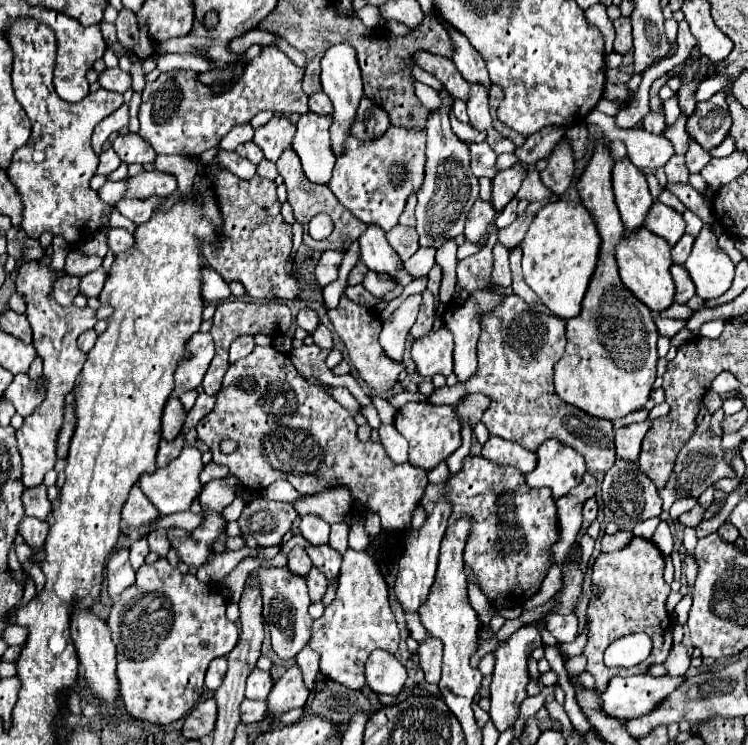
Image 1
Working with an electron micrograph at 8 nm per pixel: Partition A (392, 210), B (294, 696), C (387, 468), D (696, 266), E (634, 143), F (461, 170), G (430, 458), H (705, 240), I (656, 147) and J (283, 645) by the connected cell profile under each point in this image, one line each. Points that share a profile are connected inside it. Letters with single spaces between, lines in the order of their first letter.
A
B
C
D H
E I
F
G
J

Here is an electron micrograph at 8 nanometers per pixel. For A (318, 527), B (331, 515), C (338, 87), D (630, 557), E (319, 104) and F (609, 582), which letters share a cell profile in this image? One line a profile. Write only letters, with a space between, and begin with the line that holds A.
A
B
C
D F
E

